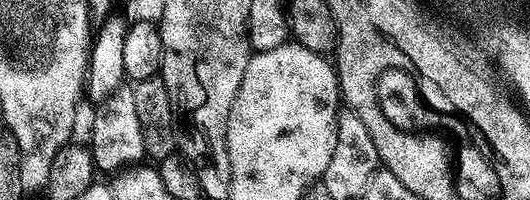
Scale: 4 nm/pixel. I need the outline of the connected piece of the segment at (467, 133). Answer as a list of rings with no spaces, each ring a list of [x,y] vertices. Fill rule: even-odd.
[[[405,49],[405,53],[401,53],[401,57],[405,57],[405,65],[401,67],[401,63],[397,63],[399,67],[385,67],[383,69],[383,83],[375,83],[375,109],[379,109],[379,115],[385,119],[385,123],[389,123],[399,129],[400,132],[406,133],[408,131],[417,129],[420,126],[446,126],[446,130],[450,130],[453,135],[457,135],[457,145],[459,145],[459,155],[449,156],[449,163],[451,165],[461,165],[463,167],[463,155],[465,151],[477,151],[479,149],[487,149],[489,151],[489,159],[491,159],[491,153],[493,155],[499,155],[497,149],[493,149],[489,143],[487,143],[487,137],[485,133],[481,133],[473,119],[461,111],[461,109],[441,109],[437,105],[431,103],[431,99],[425,95],[425,89],[427,85],[423,85],[423,79],[419,81],[419,87],[417,87],[417,79],[415,77],[423,77],[419,73],[419,69],[411,63],[411,51]]]

